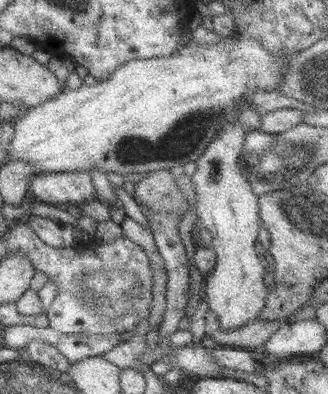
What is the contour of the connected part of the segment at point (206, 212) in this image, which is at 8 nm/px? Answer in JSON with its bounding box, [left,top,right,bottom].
[191,122,268,331]

